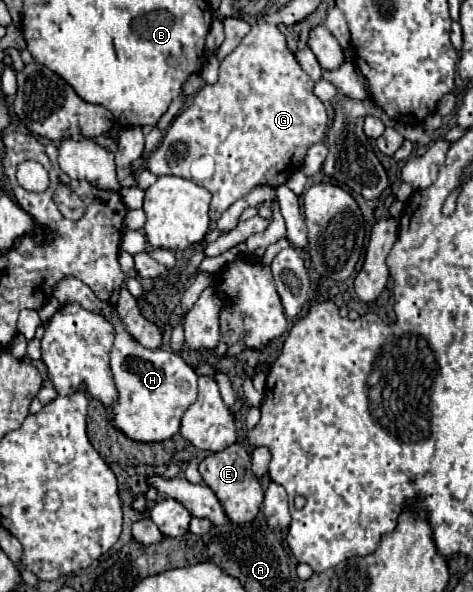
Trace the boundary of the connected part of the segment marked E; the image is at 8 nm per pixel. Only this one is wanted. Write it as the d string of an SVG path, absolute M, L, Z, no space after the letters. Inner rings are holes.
M233 443L231 447L223 449L219 453L207 455L199 463L199 473L205 481L205 485L211 487L211 491L217 495L217 499L221 501L227 517L233 523L251 523L257 517L259 507L263 503L263 487L251 475L251 457L239 443Z

